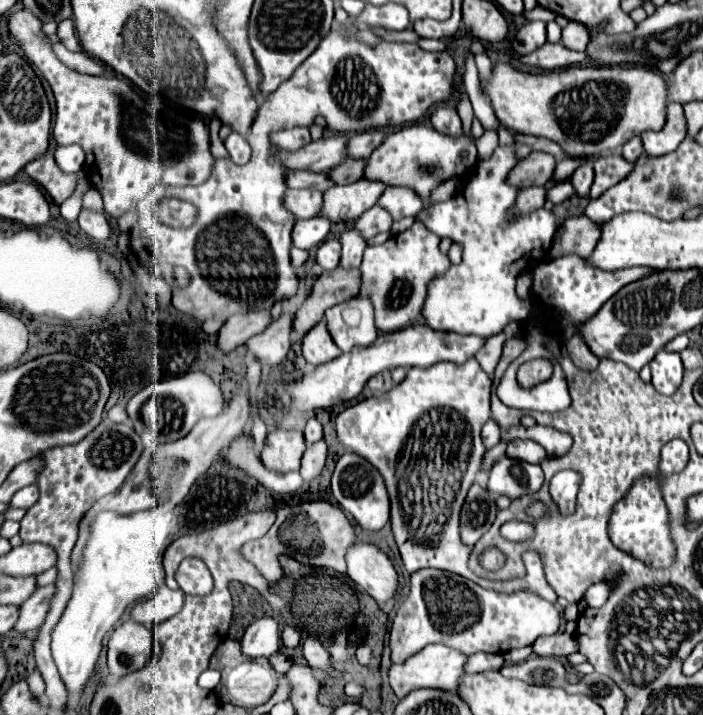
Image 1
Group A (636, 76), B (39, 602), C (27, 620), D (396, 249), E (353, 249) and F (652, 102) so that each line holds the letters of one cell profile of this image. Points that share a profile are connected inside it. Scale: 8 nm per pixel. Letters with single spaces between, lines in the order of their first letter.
A F
B C
D
E

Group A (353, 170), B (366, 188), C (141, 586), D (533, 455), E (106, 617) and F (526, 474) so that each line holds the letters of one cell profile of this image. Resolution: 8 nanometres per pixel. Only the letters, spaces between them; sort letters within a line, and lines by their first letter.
A
B
C E
D
F

